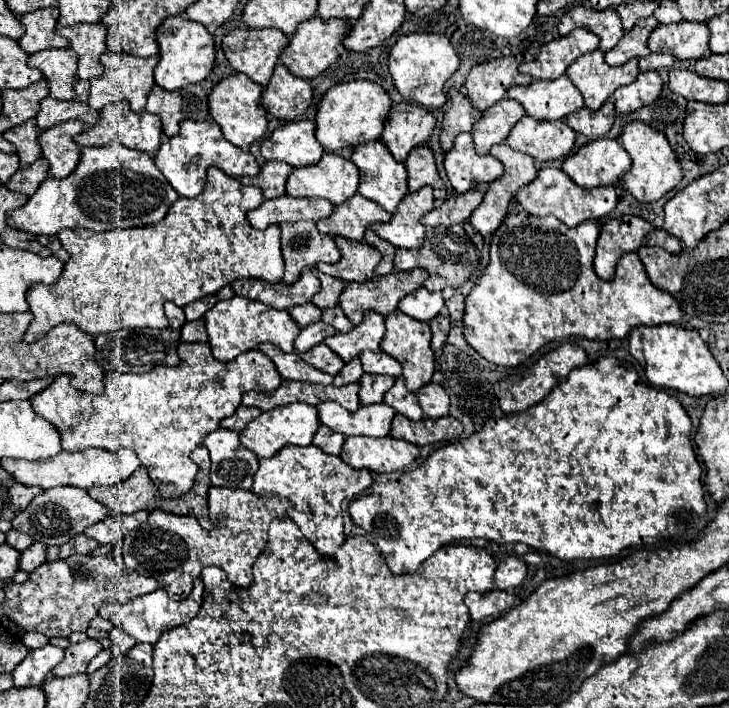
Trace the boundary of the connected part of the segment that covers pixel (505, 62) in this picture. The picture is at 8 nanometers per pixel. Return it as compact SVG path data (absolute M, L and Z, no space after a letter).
M518 54L474 66L464 80L464 92L472 100L474 108L484 112L506 96L508 86L530 84L532 78L518 72L519 64L524 61L523 54Z

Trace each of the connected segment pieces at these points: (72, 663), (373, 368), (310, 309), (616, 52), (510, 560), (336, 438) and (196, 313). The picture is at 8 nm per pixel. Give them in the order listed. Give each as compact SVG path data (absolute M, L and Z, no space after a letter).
M88 638L84 642L70 644L66 648L64 660L58 666L54 666L52 674L54 676L72 676L78 672L86 672L86 666L100 650L102 650L102 644L96 638Z
M362 352L360 360L362 360L364 372L368 374L388 374L388 376L398 378L402 370L400 364L386 352Z
M306 302L306 304L300 304L300 306L294 306L294 308L290 308L288 312L290 312L290 316L296 320L296 324L298 324L300 328L306 328L308 324L318 322L320 316L322 316L322 310L316 308L312 302Z
M652 16L648 18L640 18L632 30L628 30L622 40L606 52L606 64L610 66L618 66L618 64L624 64L626 60L630 58L640 58L640 56L648 56L650 50L648 50L648 36L650 32L656 28L656 20Z
M506 556L500 560L496 574L494 574L494 586L498 590L510 590L516 588L528 574L528 566L520 556Z
M320 426L320 428L316 430L314 438L312 438L312 444L314 444L314 446L318 446L320 450L324 450L324 452L328 452L328 454L334 454L334 456L340 454L342 442L344 442L344 436L338 434L338 432L334 432L334 430L330 430L328 426Z
M206 296L206 298L200 298L200 300L196 300L196 302L190 302L190 304L184 308L186 320L200 320L216 302L218 302L216 296Z

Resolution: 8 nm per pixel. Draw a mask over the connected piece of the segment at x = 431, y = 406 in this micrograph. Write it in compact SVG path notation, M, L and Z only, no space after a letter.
M430 382L430 384L422 386L416 392L416 396L418 396L418 404L422 406L422 410L428 418L442 418L448 414L450 400L448 400L448 394L444 392L444 388L440 384Z

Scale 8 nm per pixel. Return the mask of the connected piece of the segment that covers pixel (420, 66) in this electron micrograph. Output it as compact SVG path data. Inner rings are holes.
M432 32L400 36L392 46L388 58L388 72L392 76L396 90L404 98L426 108L440 108L446 102L444 82L458 70L458 66L460 58L456 56L450 40L442 34L432 34Z

